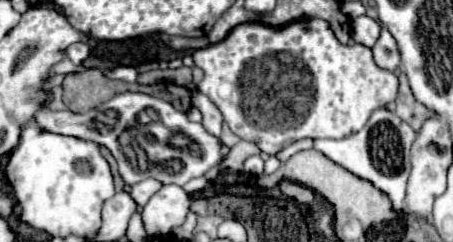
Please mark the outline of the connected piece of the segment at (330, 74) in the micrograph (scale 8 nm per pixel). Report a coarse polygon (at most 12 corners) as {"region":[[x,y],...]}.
{"region":[[318,17],[194,51],[198,89],[268,155],[398,95]]}

